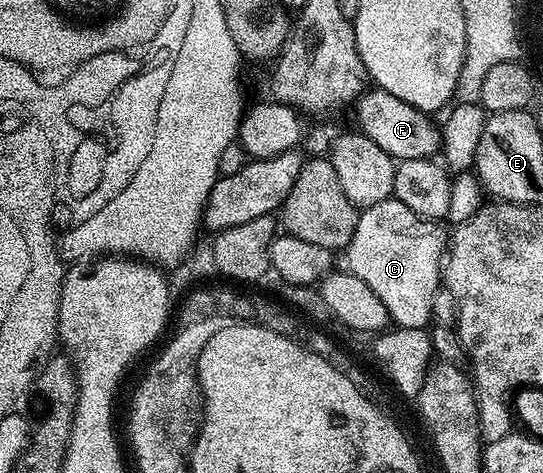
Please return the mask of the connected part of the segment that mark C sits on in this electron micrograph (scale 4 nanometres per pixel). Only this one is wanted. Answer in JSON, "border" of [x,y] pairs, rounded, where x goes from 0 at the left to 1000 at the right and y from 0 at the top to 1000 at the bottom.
{"border":[[[726,414],[669,446],[637,524],[639,569],[674,592],[681,617],[703,634],[716,674],[746,698],[779,698],[796,681],[799,626],[814,609],[814,564],[829,495],[803,465],[773,461]]]}

